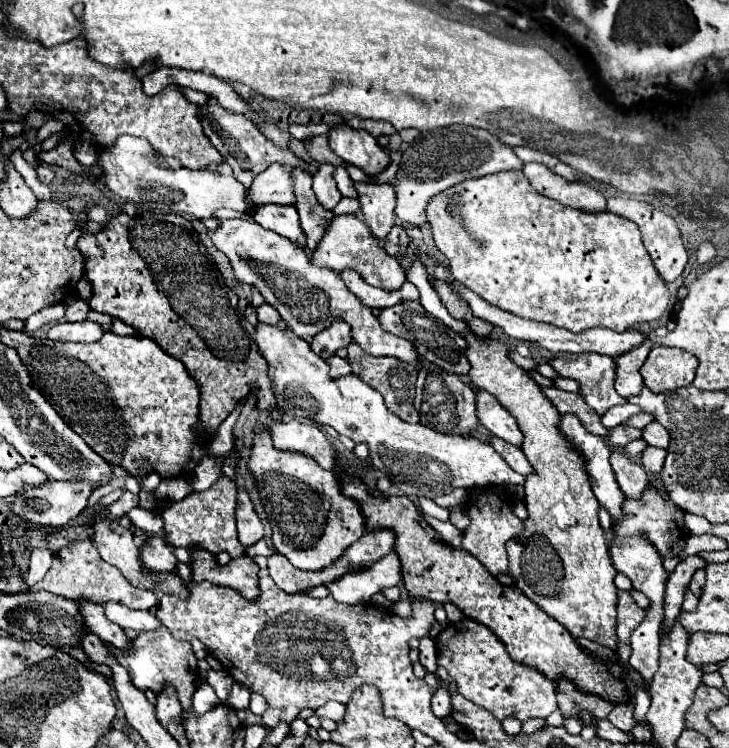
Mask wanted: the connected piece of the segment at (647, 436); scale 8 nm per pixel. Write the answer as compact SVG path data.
M650 422L650 424L642 430L642 438L644 438L650 446L656 446L656 448L668 448L668 440L670 440L668 432L666 432L662 426L658 426L656 422Z

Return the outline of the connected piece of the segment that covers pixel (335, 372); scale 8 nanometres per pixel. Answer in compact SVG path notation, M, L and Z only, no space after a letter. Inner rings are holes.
M332 356L332 358L328 360L328 364L330 364L330 378L340 378L340 376L352 374L352 368L350 368L348 360L344 360L344 358Z

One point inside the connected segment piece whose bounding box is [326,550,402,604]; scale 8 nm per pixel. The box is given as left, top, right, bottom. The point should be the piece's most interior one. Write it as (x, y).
(359, 587)

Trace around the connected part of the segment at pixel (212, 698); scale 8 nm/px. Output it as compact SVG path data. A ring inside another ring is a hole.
M206 682L200 684L198 690L196 690L196 694L194 694L194 710L196 710L198 714L204 714L204 712L208 712L214 704L220 704L214 688L212 688L210 684L206 684Z

